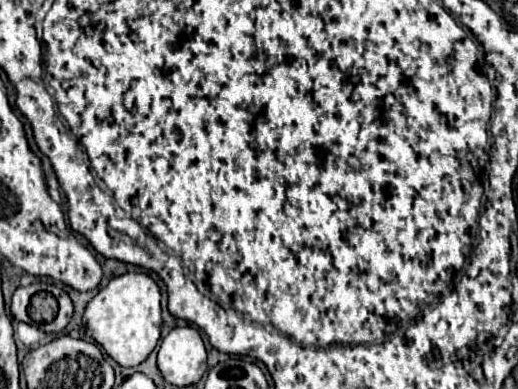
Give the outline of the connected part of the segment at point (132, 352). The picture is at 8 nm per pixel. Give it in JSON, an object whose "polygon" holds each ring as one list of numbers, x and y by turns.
{"polygon":[[125,273,109,281,85,307,83,325,105,353,121,367,143,363,161,336,161,292,147,273]]}

